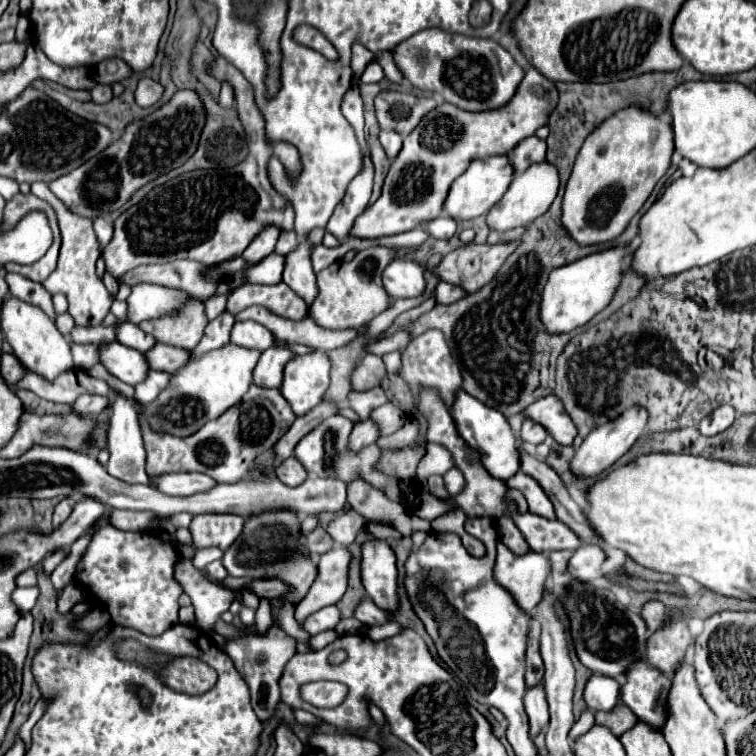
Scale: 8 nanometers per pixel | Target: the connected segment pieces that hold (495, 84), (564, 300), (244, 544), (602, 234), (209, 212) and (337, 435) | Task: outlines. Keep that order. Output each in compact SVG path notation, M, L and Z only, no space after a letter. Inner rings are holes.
M427 28L407 38L393 50L393 56L413 86L443 94L445 102L451 102L469 112L505 106L525 76L525 70L495 40L449 34L439 28ZM415 50L421 52L415 54Z
M615 246L603 252L589 254L573 264L555 268L549 276L549 282L541 298L541 322L545 324L545 328L551 334L571 332L587 324L595 314L599 314L613 300L621 284L625 262L629 256L631 256L631 250L627 246Z
M267 510L261 514L253 514L241 532L241 536L229 546L223 554L221 562L229 576L233 578L275 578L287 584L287 594L281 598L269 600L271 614L277 620L277 626L297 642L307 642L309 634L295 622L293 610L305 598L311 584L317 578L317 566L313 564L309 548L303 544L303 534L299 528L301 520L293 510Z
M627 106L609 116L585 140L563 196L563 226L579 244L617 238L641 210L655 184L671 166L673 128L641 106Z
M237 68L235 74L237 76L229 78L227 84L233 86L235 108L247 134L249 156L227 170L195 170L177 176L167 184L153 188L139 204L123 212L115 220L111 242L103 248L105 270L115 278L121 278L121 282L131 286L139 282L171 286L193 292L193 296L205 300L215 294L217 284L201 278L201 270L205 270L203 264L218 264L241 256L251 240L267 226L275 226L281 231L294 229L293 207L271 188L267 178L267 160L276 156L285 166L287 176L295 180L303 170L301 156L297 148L287 142L277 142L275 146L267 144L265 120L255 106L253 90ZM171 260L175 260L175 266Z
M337 414L331 416L327 420L323 420L315 430L311 430L297 446L295 446L295 458L305 466L305 470L309 472L309 476L317 476L317 478L337 478L343 482L353 482L357 478L365 480L369 486L381 490L389 500L399 502L405 508L413 506L415 494L397 478L393 476L385 476L385 472L381 472L377 468L379 460L381 460L381 448L379 446L369 446L369 448L361 448L357 452L349 450L349 432L353 430L355 422Z

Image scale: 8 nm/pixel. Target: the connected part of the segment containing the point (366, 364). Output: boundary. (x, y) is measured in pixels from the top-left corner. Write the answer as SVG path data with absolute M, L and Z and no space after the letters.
M367 354L361 360L361 364L357 366L357 370L353 372L351 386L353 386L355 392L367 392L367 390L379 386L385 374L387 374L387 370L385 370L385 364L383 364L381 356Z

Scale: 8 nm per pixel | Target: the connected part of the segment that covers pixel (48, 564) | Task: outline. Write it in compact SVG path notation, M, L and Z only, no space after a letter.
M59 548L59 552L55 552L55 554L49 554L45 560L43 560L43 568L51 574L63 560L67 558L67 550L63 550L63 548Z

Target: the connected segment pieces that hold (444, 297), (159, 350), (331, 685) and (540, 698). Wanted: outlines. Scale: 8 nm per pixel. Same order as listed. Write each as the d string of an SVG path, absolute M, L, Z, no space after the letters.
M439 282L435 288L435 296L437 296L439 304L453 304L453 302L465 298L467 292L461 286L453 286L449 282Z
M155 344L151 352L143 352L143 354L147 356L145 360L151 370L163 370L171 374L189 362L189 350L181 350L165 344Z
M311 682L301 688L303 700L309 704L325 704L325 708L333 708L345 700L347 688L339 682Z
M541 684L527 690L527 694L525 694L525 710L527 710L527 716L529 716L531 738L535 738L549 724L547 698L545 698L545 692L543 692Z

